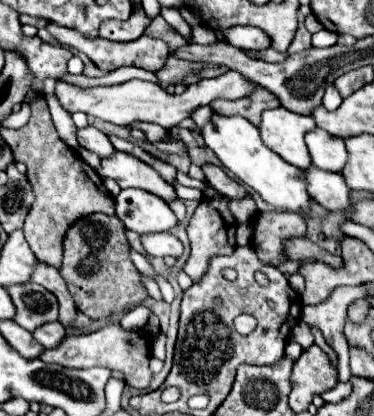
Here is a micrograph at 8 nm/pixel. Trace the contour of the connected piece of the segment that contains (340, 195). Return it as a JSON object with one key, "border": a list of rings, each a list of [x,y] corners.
{"border":[[[309,166],[305,170],[307,192],[327,210],[345,210],[349,206],[349,190],[341,174]]]}

